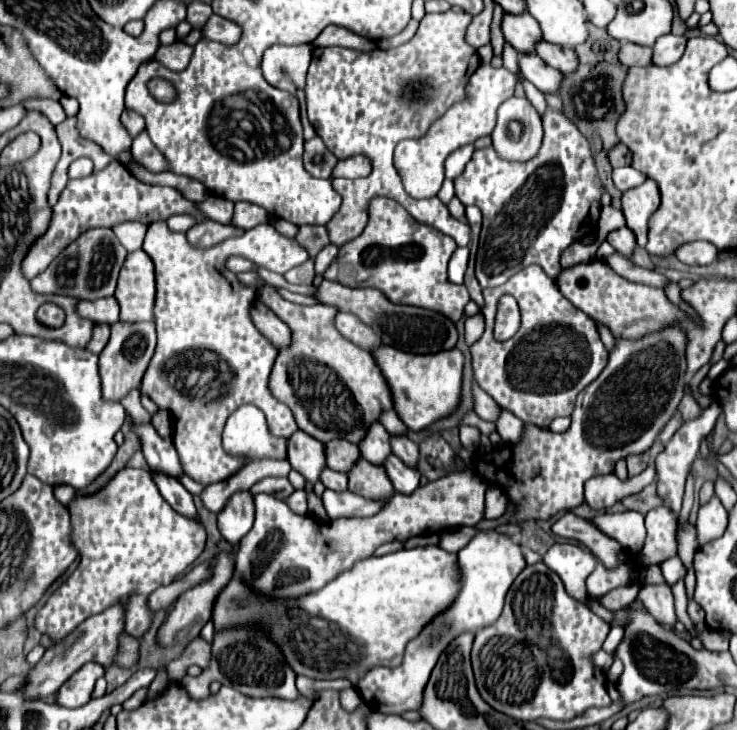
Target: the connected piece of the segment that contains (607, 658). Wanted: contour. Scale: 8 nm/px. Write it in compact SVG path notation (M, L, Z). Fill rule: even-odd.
M597 650L595 654L593 654L593 666L595 668L599 668L599 670L609 670L609 666L613 664L613 656L611 654L607 654L605 650Z

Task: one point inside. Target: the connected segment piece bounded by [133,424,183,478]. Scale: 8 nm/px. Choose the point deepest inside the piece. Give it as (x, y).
(161, 456)

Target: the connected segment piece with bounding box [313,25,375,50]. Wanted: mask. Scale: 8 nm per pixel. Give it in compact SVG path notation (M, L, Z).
M335 25L327 26L313 41L313 45L316 47L347 46L347 48L357 48L357 50L359 48L361 50L375 48L375 42L365 40L365 38L361 38L361 36Z

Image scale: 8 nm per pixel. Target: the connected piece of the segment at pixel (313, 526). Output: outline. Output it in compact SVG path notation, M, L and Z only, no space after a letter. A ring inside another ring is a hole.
M451 472L437 482L429 482L427 486L419 486L413 494L395 494L387 506L375 516L369 518L339 518L339 520L329 520L327 524L319 524L313 520L309 514L301 516L295 514L285 500L275 498L271 494L255 494L253 496L255 504L255 524L243 536L235 550L235 570L243 576L243 580L255 588L257 592L271 594L271 598L291 598L299 594L307 594L313 590L323 588L329 580L333 580L339 572L347 570L353 566L353 562L363 560L373 554L373 550L385 542L405 542L409 538L427 534L439 534L449 528L457 526L475 526L485 518L485 480L471 472Z

